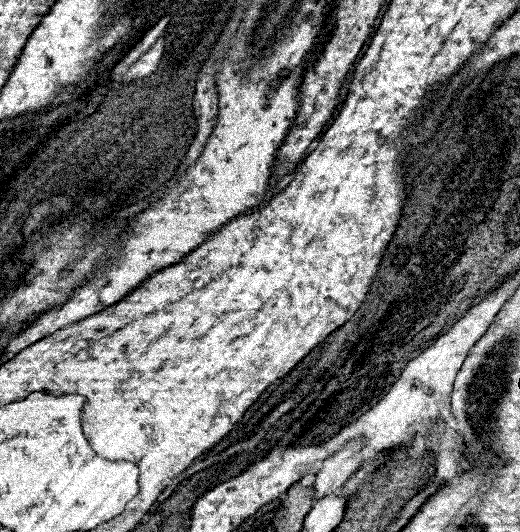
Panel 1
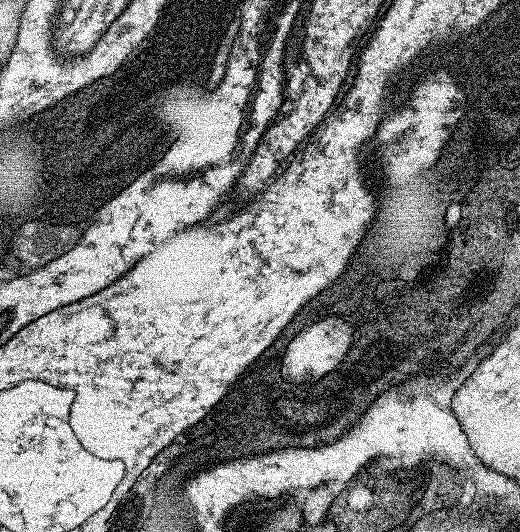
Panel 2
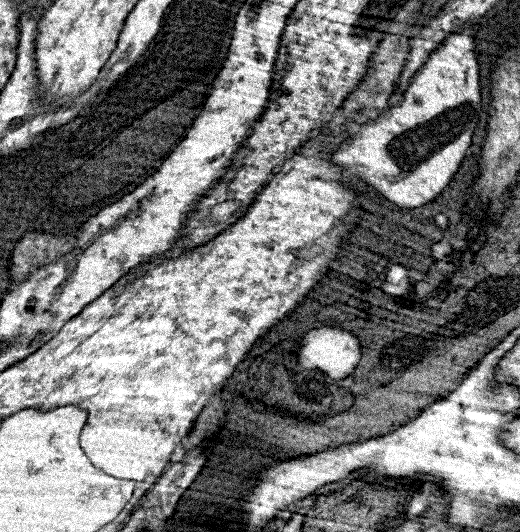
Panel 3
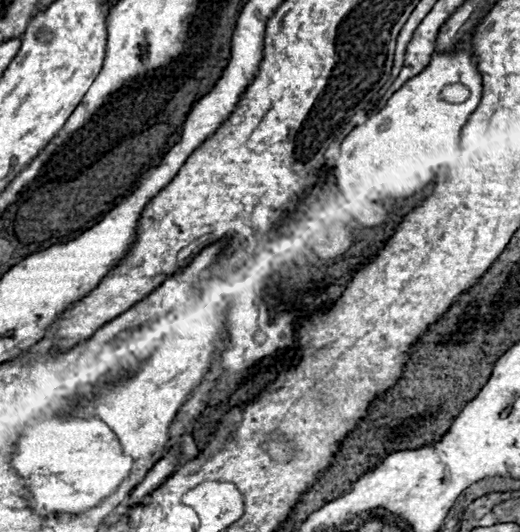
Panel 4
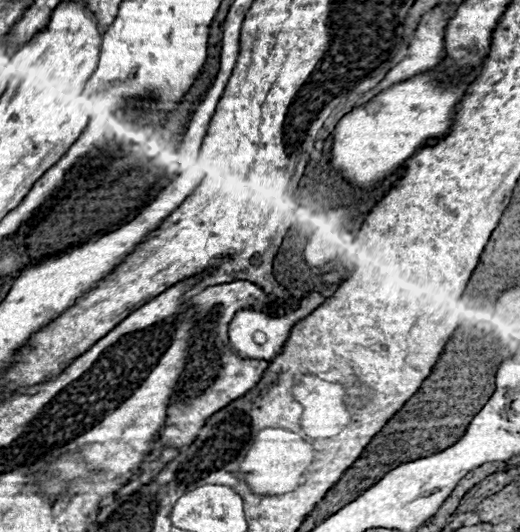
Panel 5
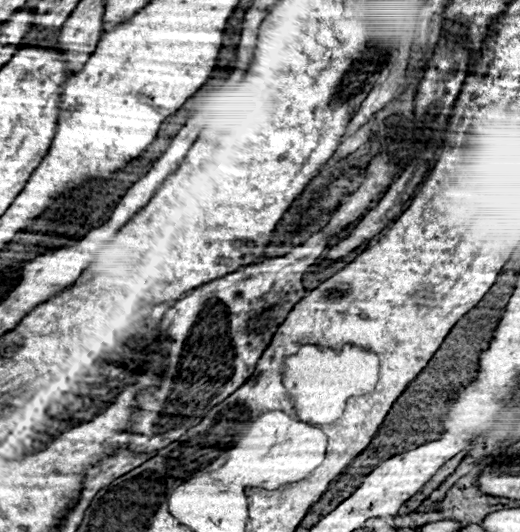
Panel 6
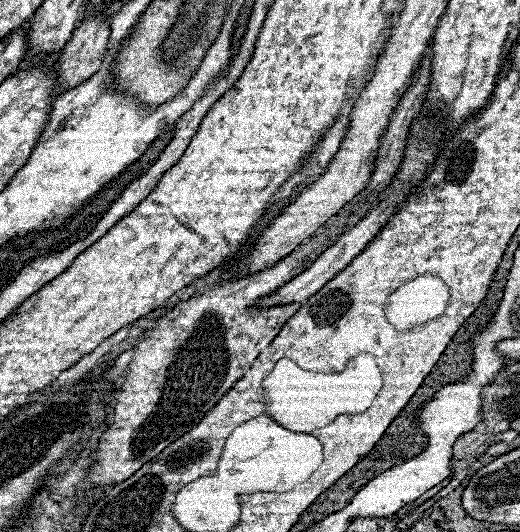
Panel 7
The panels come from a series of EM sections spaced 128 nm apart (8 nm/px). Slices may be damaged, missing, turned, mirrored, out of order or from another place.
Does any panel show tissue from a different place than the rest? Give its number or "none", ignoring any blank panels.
none

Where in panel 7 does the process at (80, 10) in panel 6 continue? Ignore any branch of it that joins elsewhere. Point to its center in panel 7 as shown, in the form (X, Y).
(82, 56)

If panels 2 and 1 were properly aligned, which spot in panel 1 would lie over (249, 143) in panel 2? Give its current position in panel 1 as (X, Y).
(255, 162)

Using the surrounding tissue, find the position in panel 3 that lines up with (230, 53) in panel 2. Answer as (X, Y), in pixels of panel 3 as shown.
(233, 49)

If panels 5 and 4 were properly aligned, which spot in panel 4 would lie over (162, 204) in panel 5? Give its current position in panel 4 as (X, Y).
(125, 199)

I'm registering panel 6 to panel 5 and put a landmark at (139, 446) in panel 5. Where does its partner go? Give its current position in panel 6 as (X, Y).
(139, 437)

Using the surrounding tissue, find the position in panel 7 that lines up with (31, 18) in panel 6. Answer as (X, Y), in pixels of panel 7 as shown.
(51, 14)

